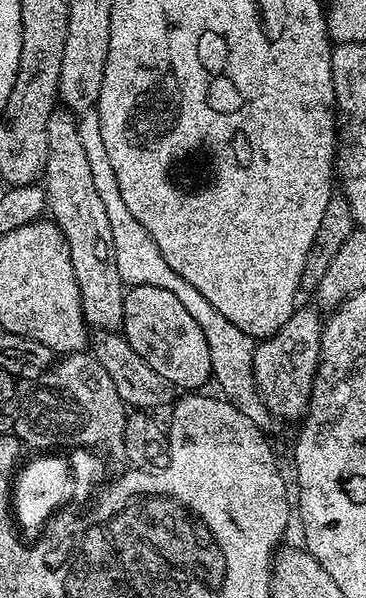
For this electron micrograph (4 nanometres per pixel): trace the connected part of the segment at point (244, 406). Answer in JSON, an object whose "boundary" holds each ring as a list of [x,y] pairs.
{"boundary":[[[86,113],[78,119],[78,132],[80,141],[84,141],[84,153],[88,153],[88,165],[92,165],[92,175],[96,180],[96,187],[100,189],[100,197],[104,201],[104,209],[108,209],[108,219],[114,226],[114,244],[116,245],[116,265],[120,265],[120,277],[123,283],[130,287],[140,285],[156,285],[160,289],[168,289],[168,293],[176,293],[180,301],[184,304],[184,309],[196,317],[196,323],[200,329],[204,329],[204,335],[208,341],[210,356],[212,357],[213,382],[222,386],[221,394],[229,402],[244,413],[244,417],[252,420],[263,433],[270,433],[276,424],[276,416],[270,412],[268,405],[262,400],[262,394],[258,392],[257,381],[254,379],[254,348],[255,339],[244,329],[240,329],[196,289],[184,279],[168,261],[164,259],[164,253],[156,245],[154,238],[150,236],[150,231],[134,219],[130,210],[127,209],[120,193],[118,192],[118,182],[116,173],[112,169],[112,161],[108,159],[108,153],[104,147],[104,137],[100,131],[100,121],[97,114]]]}

